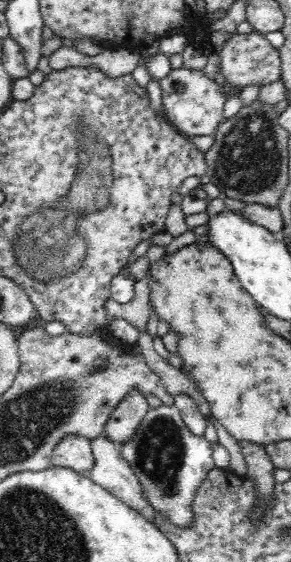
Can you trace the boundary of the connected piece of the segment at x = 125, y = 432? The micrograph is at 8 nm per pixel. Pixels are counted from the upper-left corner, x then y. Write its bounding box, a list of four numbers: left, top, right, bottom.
[104,389,149,445]

